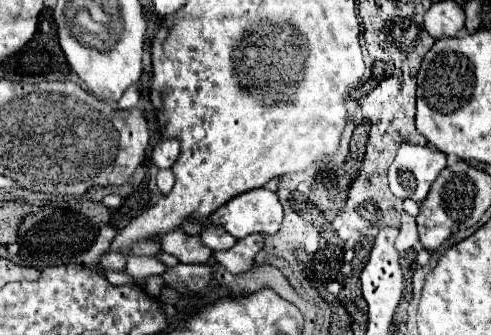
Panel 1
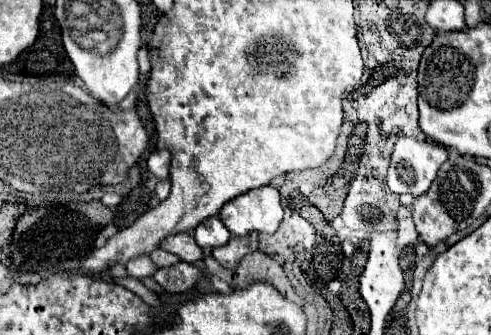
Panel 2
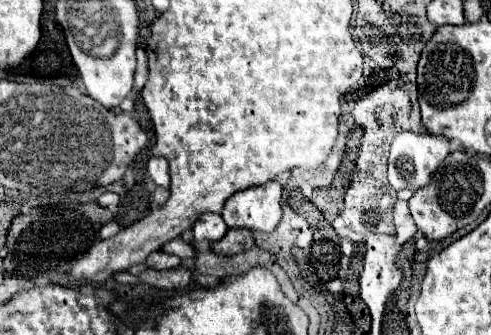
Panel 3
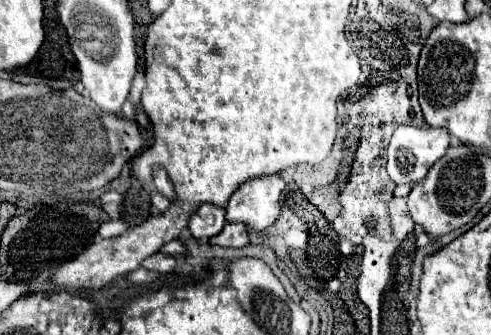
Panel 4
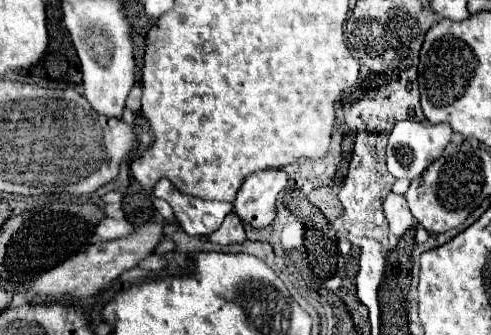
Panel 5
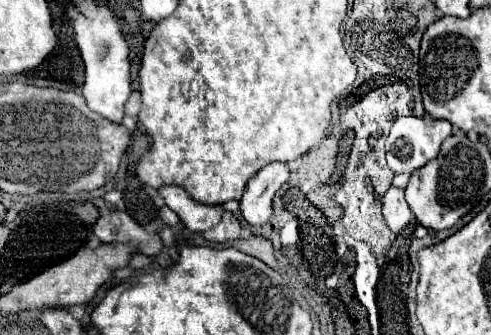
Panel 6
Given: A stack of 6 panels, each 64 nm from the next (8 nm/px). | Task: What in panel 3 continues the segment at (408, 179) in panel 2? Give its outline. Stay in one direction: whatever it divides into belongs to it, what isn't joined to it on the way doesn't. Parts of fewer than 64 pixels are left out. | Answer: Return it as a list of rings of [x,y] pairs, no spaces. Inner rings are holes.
[[[398,132],[390,146],[388,156],[388,182],[400,190],[400,188],[422,188],[430,182],[430,174],[438,168],[438,164],[450,154],[450,140],[444,140],[444,136],[430,136],[428,132],[416,134],[416,132]]]

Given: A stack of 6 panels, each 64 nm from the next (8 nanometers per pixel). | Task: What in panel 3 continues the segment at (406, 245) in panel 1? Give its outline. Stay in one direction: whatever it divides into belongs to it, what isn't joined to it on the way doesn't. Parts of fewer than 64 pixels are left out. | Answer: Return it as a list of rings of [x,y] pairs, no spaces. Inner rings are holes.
[[[398,200],[394,204],[394,224],[396,224],[396,242],[398,244],[404,244],[406,240],[410,240],[416,234],[416,224],[404,200]]]

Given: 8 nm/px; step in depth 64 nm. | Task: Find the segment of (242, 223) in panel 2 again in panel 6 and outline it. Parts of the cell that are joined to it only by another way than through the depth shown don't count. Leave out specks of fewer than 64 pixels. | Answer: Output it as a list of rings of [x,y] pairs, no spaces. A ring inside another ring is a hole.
[[[284,162],[264,166],[248,184],[240,200],[240,212],[248,224],[266,224],[272,216],[272,198],[288,180],[290,170]]]

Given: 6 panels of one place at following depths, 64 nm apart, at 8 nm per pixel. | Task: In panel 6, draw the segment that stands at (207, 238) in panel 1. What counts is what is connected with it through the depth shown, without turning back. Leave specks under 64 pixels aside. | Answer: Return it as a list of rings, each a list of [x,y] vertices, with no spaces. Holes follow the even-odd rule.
[[[166,186],[166,188],[160,188],[158,192],[164,198],[166,206],[172,208],[180,216],[184,226],[192,232],[204,232],[204,230],[210,230],[212,226],[216,226],[220,222],[220,214],[224,210],[232,210],[232,212],[238,210],[238,202],[226,202],[220,206],[200,204],[200,202],[192,200],[178,186]]]

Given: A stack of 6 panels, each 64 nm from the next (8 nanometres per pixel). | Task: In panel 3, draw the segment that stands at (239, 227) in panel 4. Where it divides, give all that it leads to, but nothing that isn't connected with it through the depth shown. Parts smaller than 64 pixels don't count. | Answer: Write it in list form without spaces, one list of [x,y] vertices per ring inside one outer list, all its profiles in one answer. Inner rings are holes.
[[[230,228],[226,230],[226,236],[218,242],[212,242],[210,248],[216,252],[224,252],[224,254],[236,254],[244,250],[244,242],[246,242],[246,250],[254,246],[252,234],[250,230],[242,230],[242,228]]]

